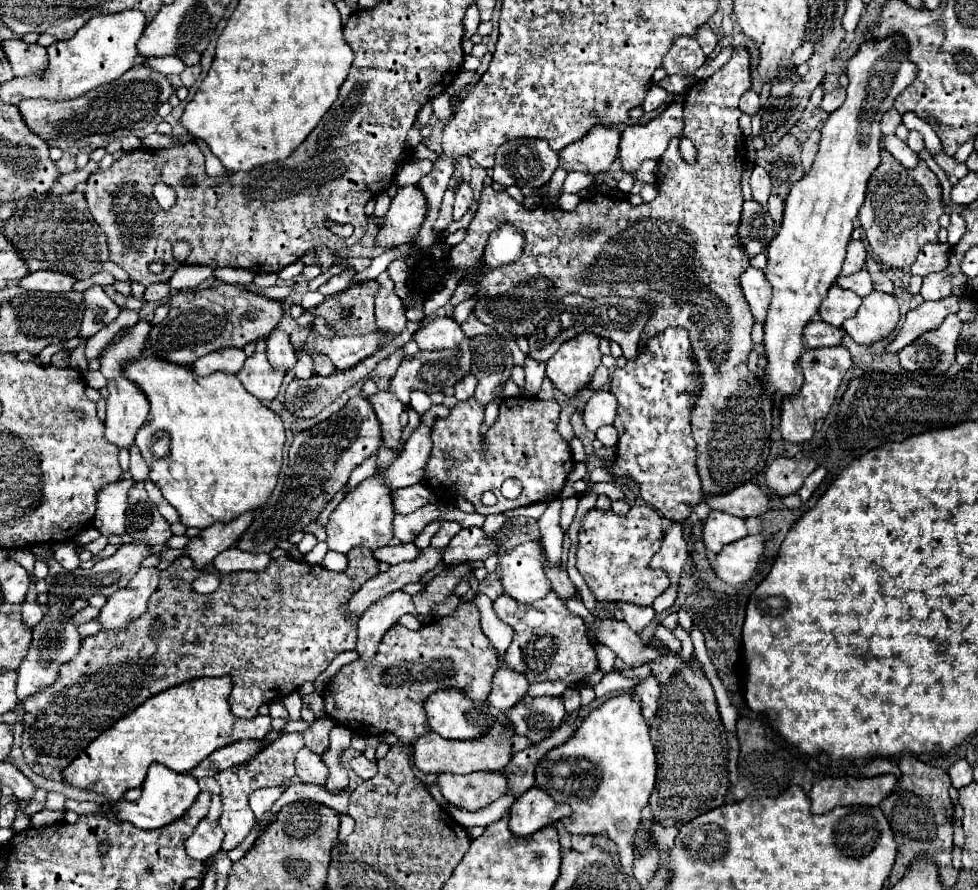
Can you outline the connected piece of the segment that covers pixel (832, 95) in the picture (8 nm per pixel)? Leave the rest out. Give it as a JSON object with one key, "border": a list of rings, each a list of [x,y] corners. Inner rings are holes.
{"border":[[[836,87],[836,89],[824,93],[824,99],[822,99],[820,107],[822,107],[824,111],[832,113],[832,111],[836,111],[836,109],[844,103],[844,99],[846,99],[846,91],[844,91],[844,87]]]}

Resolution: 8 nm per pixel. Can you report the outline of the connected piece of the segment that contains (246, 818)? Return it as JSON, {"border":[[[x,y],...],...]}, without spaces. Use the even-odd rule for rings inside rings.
{"border":[[[284,733],[274,743],[270,743],[264,751],[260,751],[252,761],[234,765],[234,767],[230,767],[226,771],[220,771],[216,775],[216,781],[222,787],[222,793],[220,793],[220,797],[222,797],[222,815],[220,815],[218,823],[226,833],[224,843],[222,843],[224,851],[230,851],[230,849],[238,847],[244,841],[244,837],[250,833],[254,823],[256,823],[254,813],[252,813],[252,809],[248,805],[248,797],[256,789],[262,789],[262,787],[268,787],[268,785],[280,785],[284,781],[290,781],[296,775],[294,757],[302,747],[304,747],[302,733]]]}

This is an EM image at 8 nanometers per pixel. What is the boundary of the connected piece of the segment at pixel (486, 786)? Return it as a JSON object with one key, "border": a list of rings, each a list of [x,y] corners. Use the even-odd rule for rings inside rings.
{"border":[[[468,773],[468,775],[438,775],[438,787],[446,801],[478,811],[506,793],[506,777],[502,773]]]}

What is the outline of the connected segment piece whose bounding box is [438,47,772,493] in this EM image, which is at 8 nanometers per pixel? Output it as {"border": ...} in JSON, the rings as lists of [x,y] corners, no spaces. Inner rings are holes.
{"border":[[[736,47],[730,61],[718,69],[710,79],[696,81],[684,99],[684,129],[674,137],[658,161],[662,181],[658,181],[658,197],[650,203],[632,205],[626,199],[610,199],[606,195],[594,195],[582,199],[574,211],[562,211],[560,207],[536,207],[536,211],[518,205],[506,191],[496,191],[490,185],[482,189],[480,207],[472,219],[466,239],[450,249],[442,257],[444,267],[438,267],[438,277],[446,277],[448,269],[466,269],[462,279],[476,279],[474,315],[490,325],[498,335],[506,339],[528,337],[536,331],[538,323],[546,317],[546,307],[564,295],[616,295],[644,299],[652,307],[652,317],[640,335],[640,347],[654,337],[658,325],[686,327],[690,341],[694,343],[694,357],[700,375],[700,393],[692,407],[692,435],[696,441],[696,467],[702,479],[704,493],[726,493],[734,487],[752,481],[766,469],[768,443],[772,431],[772,399],[766,395],[762,379],[748,369],[748,355],[752,351],[750,329],[754,317],[748,311],[744,293],[740,291],[740,273],[750,267],[750,257],[738,239],[738,225],[742,215],[740,173],[744,169],[746,147],[744,135],[738,127],[738,101],[744,91],[750,89],[750,63],[744,47]],[[688,137],[698,141],[698,163],[686,165],[678,151],[678,141]],[[500,225],[514,225],[524,231],[524,253],[518,261],[500,265],[496,269],[484,267],[484,245],[488,235]]]}

